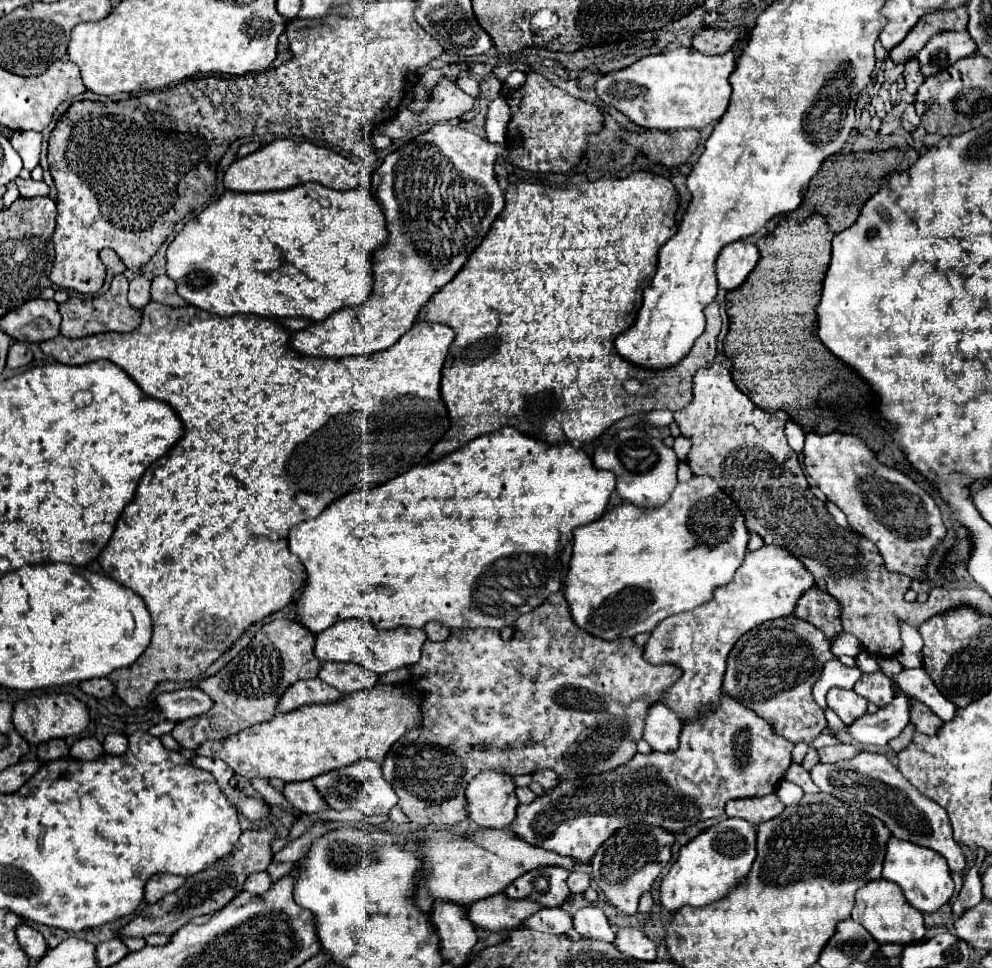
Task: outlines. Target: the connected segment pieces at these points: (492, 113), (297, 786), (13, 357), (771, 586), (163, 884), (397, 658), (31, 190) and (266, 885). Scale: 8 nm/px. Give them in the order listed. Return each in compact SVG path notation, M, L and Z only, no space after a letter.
M496 97L490 105L488 105L488 113L486 113L486 139L490 143L504 143L506 137L506 127L510 121L510 107L506 103L506 99Z
M312 781L286 783L284 797L292 807L296 807L302 813L320 813L328 809L328 803L324 803L324 797L316 791Z
M14 343L10 347L10 353L8 353L8 367L10 369L16 369L16 367L24 367L32 361L32 351L26 343Z
M764 545L758 551L746 553L744 563L738 567L736 577L714 591L712 601L680 613L670 615L650 633L644 645L644 659L652 665L670 663L680 667L680 679L668 687L658 701L670 707L682 723L694 721L720 705L722 677L726 671L726 657L734 643L760 623L790 615L796 601L814 587L810 571L788 551L774 545Z
M154 875L152 879L148 879L144 887L144 901L156 903L166 893L176 891L182 883L184 883L184 877L178 877L178 875Z
M348 619L348 621L338 621L326 631L318 633L314 653L320 661L358 663L376 675L384 675L388 671L418 663L424 641L426 641L426 635L422 629L398 627L392 631L380 631L362 619Z
M16 177L14 179L18 191L20 191L20 197L42 197L42 195L48 195L50 187L44 183L44 181L34 181L34 179L22 179L22 177Z
M260 871L256 875L248 875L244 889L250 891L250 893L254 893L254 895L264 895L270 889L270 885L272 885L270 875L266 871Z

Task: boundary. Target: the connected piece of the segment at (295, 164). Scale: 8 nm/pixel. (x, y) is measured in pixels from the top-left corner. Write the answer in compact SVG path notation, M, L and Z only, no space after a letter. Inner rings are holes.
M278 139L242 159L236 159L224 175L224 187L240 193L256 193L256 191L276 191L276 189L280 191L280 189L296 187L300 183L316 181L320 185L340 191L340 189L354 189L358 185L356 179L358 171L360 167L356 163L352 163L350 159L342 157L340 153L328 147L318 147L308 141L294 143L290 139Z

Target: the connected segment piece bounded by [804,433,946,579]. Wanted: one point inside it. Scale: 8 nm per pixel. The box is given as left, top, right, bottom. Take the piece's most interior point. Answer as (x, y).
(887, 507)

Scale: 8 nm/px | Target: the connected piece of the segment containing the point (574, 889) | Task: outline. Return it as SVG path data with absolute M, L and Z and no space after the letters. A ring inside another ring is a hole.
M572 871L568 875L568 889L570 893L584 893L590 887L590 877L588 873L580 873L580 871Z

